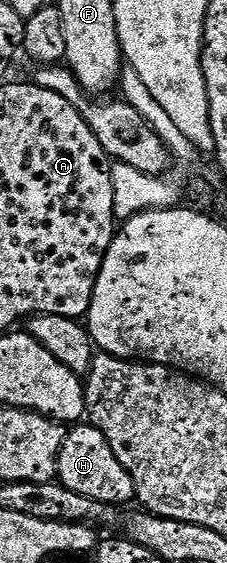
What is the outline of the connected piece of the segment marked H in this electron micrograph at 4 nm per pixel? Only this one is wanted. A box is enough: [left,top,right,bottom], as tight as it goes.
[58,425,136,505]

